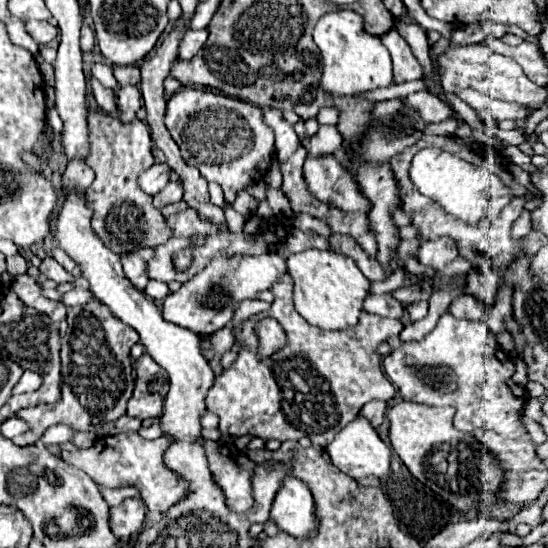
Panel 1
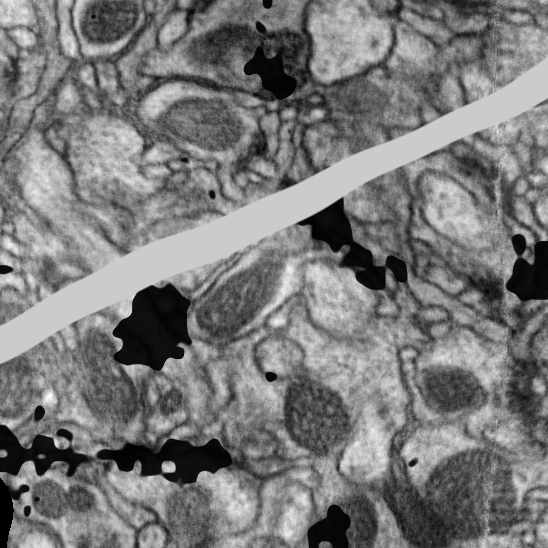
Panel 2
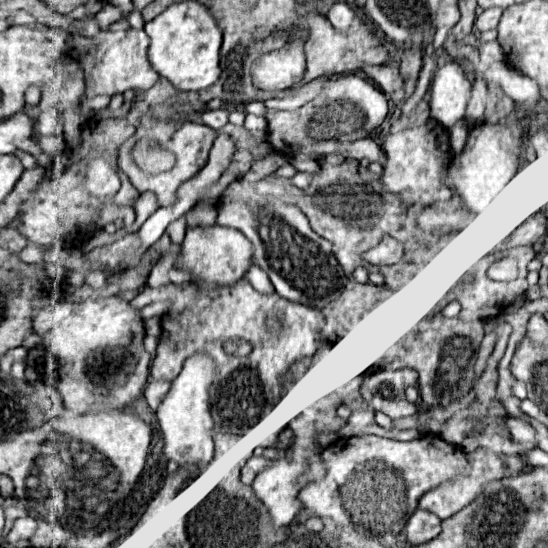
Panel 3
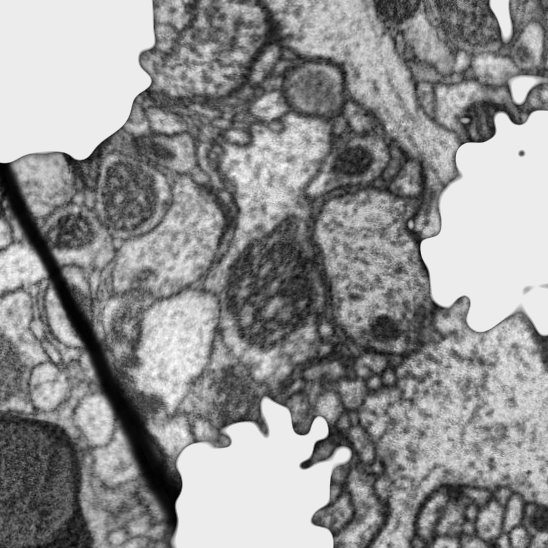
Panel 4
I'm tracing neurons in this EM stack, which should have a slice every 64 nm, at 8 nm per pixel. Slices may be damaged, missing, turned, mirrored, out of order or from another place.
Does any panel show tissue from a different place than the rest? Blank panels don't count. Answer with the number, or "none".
4

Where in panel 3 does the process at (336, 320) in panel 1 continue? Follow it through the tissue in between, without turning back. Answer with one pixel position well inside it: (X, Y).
(217, 256)

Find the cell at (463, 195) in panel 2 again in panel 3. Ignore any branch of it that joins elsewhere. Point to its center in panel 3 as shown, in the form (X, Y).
(98, 179)

